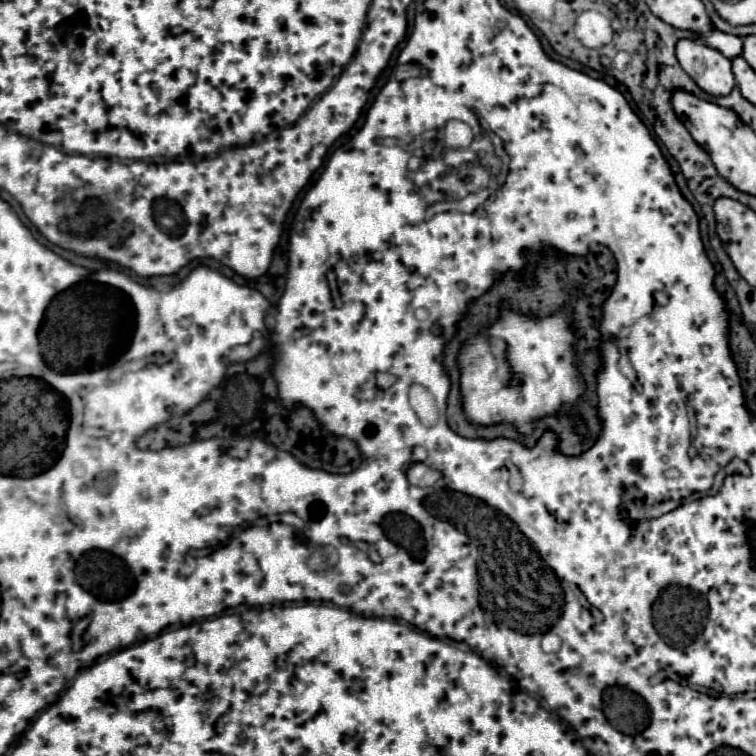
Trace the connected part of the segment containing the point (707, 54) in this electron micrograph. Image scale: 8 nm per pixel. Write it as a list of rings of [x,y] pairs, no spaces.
[[[697,39],[677,41],[677,59],[685,73],[709,95],[729,95],[735,87],[731,61]]]

